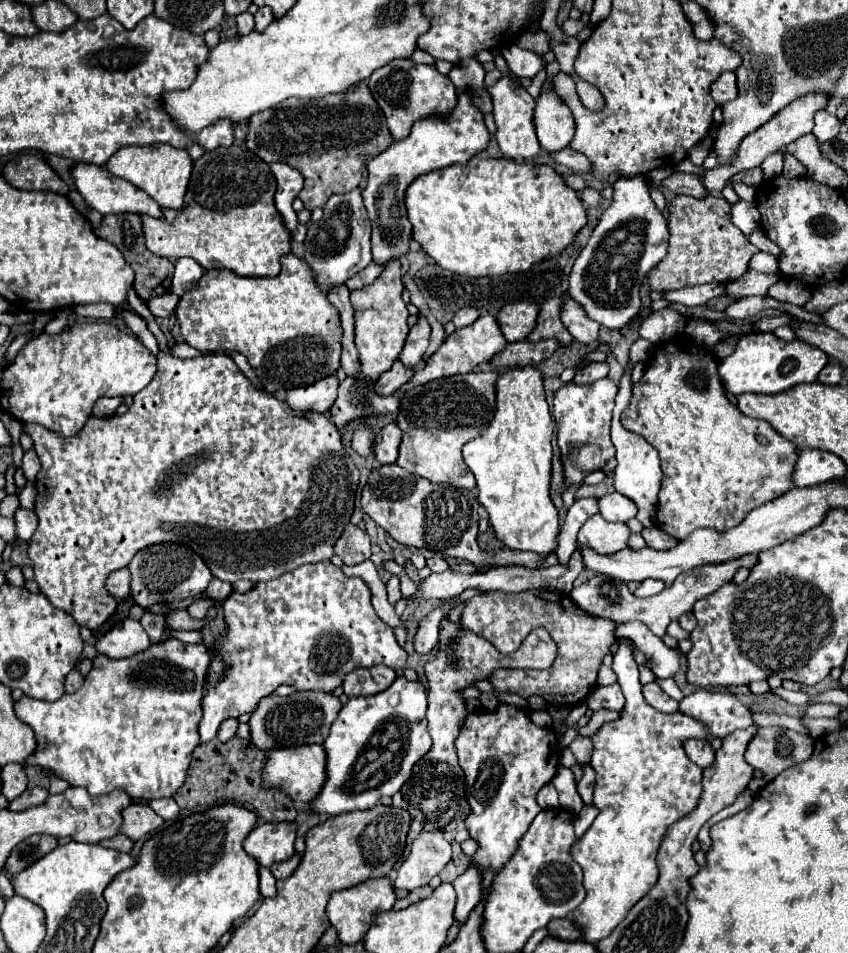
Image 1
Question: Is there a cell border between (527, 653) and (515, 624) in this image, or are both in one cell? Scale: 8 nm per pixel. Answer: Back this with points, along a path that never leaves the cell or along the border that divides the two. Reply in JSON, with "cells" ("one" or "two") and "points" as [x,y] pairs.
{"cells":"two","points":[[496,649],[499,653],[507,656],[515,652],[534,629],[543,627],[543,629],[548,631]]}

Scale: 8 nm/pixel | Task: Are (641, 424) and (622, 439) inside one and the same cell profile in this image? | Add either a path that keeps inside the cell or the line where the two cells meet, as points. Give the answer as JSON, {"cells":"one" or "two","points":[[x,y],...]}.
{"cells":"two","points":[[633,383],[633,395],[631,395],[629,406],[621,415],[621,423],[627,431],[640,435],[649,445],[656,449],[661,460],[662,478]]}

